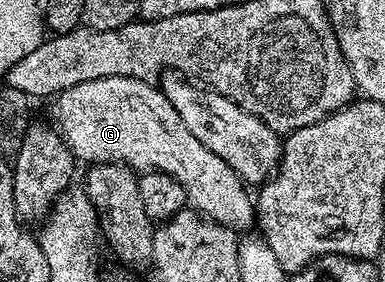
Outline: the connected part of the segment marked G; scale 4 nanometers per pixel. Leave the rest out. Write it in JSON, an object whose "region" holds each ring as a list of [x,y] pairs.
{"region":[[[108,76],[100,80],[84,80],[84,84],[76,84],[67,90],[61,90],[49,103],[50,118],[71,154],[79,163],[93,164],[95,162],[122,162],[135,172],[159,170],[184,184],[186,201],[199,214],[218,222],[221,226],[228,226],[235,232],[246,232],[256,222],[256,202],[249,194],[238,173],[216,152],[204,148],[192,132],[180,120],[176,108],[162,95],[157,85],[141,82],[128,76]]]}

